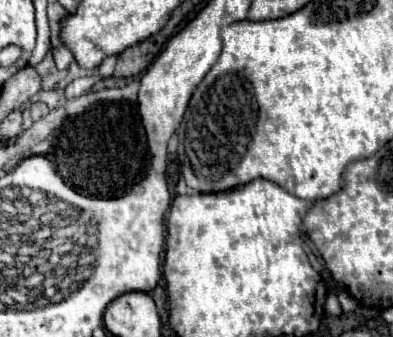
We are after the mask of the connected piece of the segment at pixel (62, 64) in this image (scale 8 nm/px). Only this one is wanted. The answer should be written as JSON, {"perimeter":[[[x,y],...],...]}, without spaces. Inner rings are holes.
{"perimeter":[[[57,47],[55,49],[55,53],[53,53],[53,57],[55,57],[55,65],[57,65],[57,69],[69,69],[69,65],[71,65],[71,53],[67,51],[67,49],[63,49],[63,47]]]}

